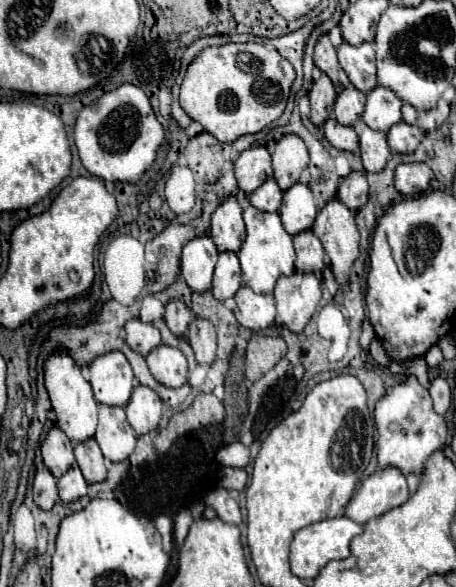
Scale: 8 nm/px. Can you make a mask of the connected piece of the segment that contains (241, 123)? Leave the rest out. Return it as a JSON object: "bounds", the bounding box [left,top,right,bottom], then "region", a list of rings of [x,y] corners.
{"bounds":[180,43,294,143],"region":[[[262,43],[214,45],[188,63],[180,85],[180,107],[218,141],[232,143],[240,135],[262,131],[282,115],[292,81],[294,67],[274,47]]]}

